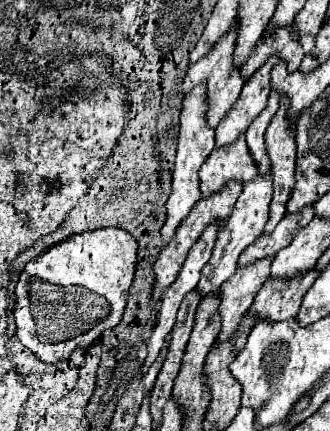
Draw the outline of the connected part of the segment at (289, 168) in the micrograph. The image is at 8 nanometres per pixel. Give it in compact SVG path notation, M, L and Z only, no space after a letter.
M282 101L280 109L270 121L270 127L266 129L266 151L272 161L274 177L274 199L270 205L270 219L266 223L266 233L272 233L286 213L286 201L290 199L294 189L296 165L296 143L294 135L290 135L290 127L286 127L286 103Z

